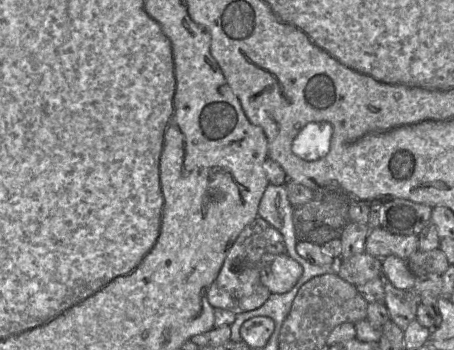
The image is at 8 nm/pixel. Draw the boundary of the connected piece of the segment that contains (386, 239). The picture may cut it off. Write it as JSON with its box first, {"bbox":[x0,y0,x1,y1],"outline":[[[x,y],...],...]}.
{"bbox":[365,227,419,260],"outline":[[[377,227],[370,229],[367,235],[365,252],[381,260],[390,255],[408,260],[414,252],[419,250],[418,245],[417,235],[396,235],[382,227]]]}

